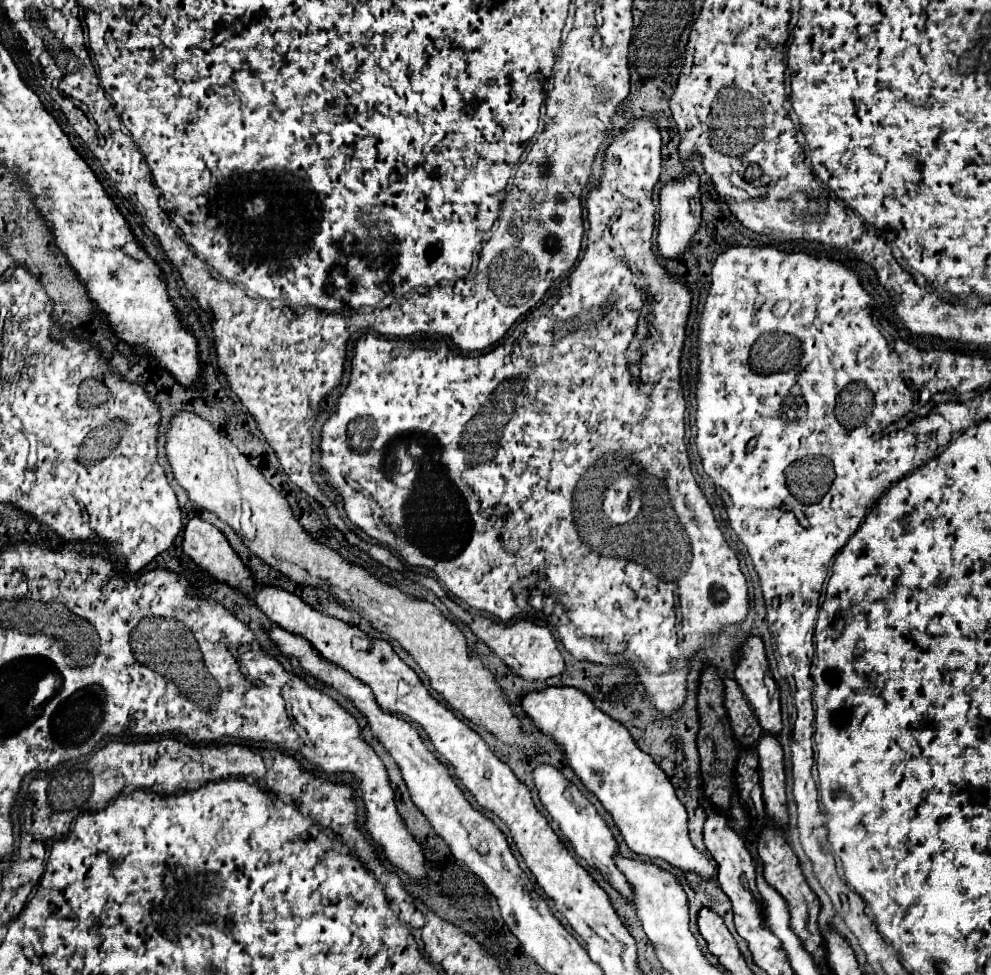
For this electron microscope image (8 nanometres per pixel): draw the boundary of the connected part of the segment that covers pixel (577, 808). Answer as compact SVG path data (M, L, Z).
M538 764L534 768L534 782L536 782L536 788L540 792L540 800L542 800L544 808L554 818L554 822L558 822L564 836L572 842L576 854L582 856L590 866L594 866L620 894L624 894L628 898L628 902L632 902L630 886L624 880L622 872L618 872L618 868L612 860L614 852L618 850L616 840L614 840L610 828L606 826L606 822L602 820L602 816L596 812L596 808L582 796L578 786L574 786L570 780L566 780L562 776L562 772L550 764Z

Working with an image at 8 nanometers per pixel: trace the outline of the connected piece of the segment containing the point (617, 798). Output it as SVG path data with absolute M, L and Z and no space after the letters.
M550 686L544 690L528 692L520 696L520 708L542 734L550 736L562 748L568 766L576 772L582 784L602 802L602 806L612 814L630 850L648 858L662 858L670 866L680 868L682 872L694 872L702 880L714 882L716 862L690 842L688 814L684 804L678 800L668 776L658 768L658 764L646 752L640 752L630 732L620 722L612 720L608 714L598 710L586 692L580 692L578 688L572 688L572 686Z

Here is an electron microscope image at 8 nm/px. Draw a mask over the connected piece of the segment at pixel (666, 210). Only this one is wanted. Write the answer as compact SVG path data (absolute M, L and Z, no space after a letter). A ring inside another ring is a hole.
M688 174L684 180L670 180L660 190L660 228L658 228L658 250L664 258L680 258L688 252L694 234L702 222L698 176Z

